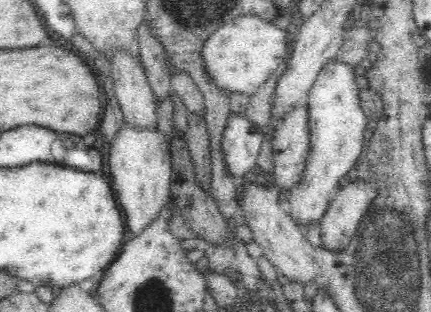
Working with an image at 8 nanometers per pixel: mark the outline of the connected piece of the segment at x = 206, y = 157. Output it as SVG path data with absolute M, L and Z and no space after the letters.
M189 113L187 115L187 123L188 128L185 132L186 143L195 166L197 183L205 191L209 191L211 195L214 195L212 194L212 188L210 188L210 181L212 181L212 176L210 176L211 154L205 116Z

